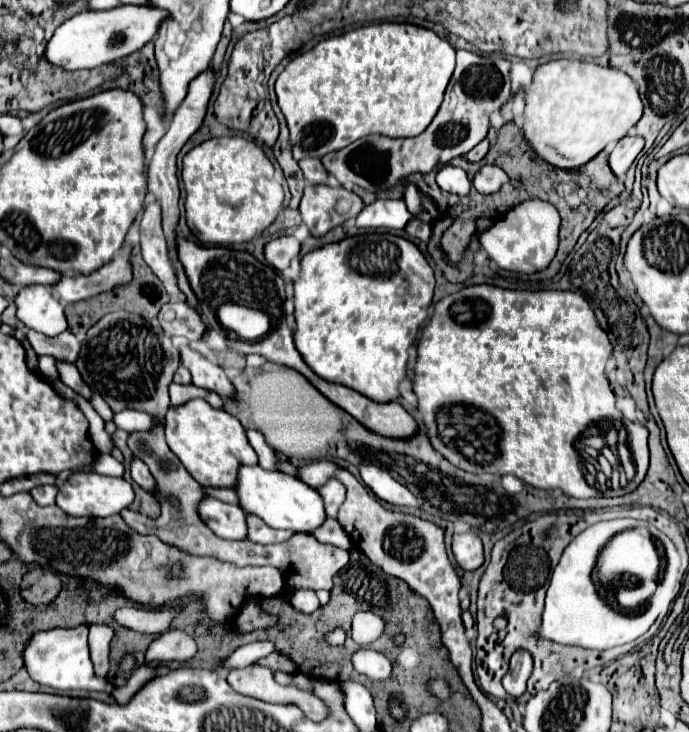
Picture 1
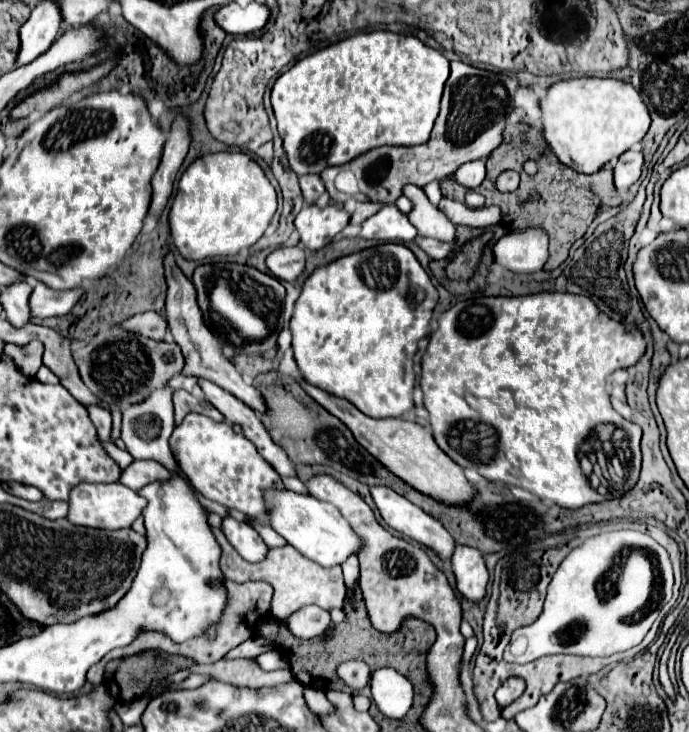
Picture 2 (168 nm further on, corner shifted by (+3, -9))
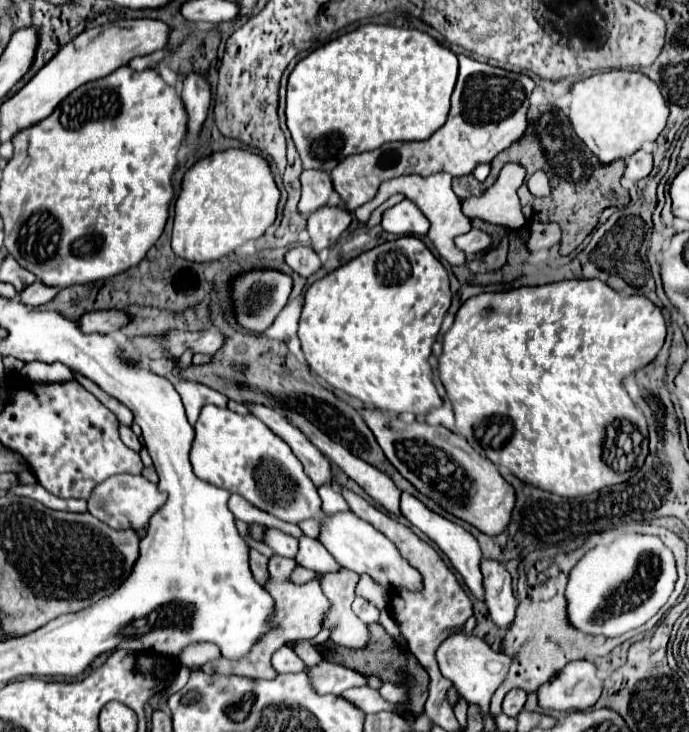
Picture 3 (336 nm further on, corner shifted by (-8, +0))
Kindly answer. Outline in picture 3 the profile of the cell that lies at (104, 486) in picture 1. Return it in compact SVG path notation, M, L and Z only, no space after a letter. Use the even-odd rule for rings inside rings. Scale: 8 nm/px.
M119 474L111 476L105 482L101 482L91 498L89 498L89 514L105 522L107 526L115 530L141 530L147 526L151 516L163 506L167 494L157 488L155 482L149 482L145 476L133 476L133 474Z

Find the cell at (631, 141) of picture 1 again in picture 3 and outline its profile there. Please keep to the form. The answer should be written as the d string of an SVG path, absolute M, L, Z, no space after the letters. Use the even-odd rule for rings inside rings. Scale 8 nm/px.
M641 148L637 150L629 160L627 160L627 168L625 168L625 180L631 180L631 182L639 182L643 178L649 176L651 172L651 166L653 166L653 160L651 160L651 152Z

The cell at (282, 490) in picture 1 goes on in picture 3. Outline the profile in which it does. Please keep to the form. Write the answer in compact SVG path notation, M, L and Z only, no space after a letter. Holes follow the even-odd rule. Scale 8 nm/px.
M339 512L333 516L323 514L321 522L323 522L323 528L321 528L319 540L323 546L327 546L327 550L343 568L353 570L359 576L363 574L371 576L385 590L393 590L393 588L405 588L411 592L421 590L423 578L419 576L419 570L411 568L411 564L399 554L397 546L391 544L389 538L383 536L379 530L375 530L371 524L357 518L353 512Z

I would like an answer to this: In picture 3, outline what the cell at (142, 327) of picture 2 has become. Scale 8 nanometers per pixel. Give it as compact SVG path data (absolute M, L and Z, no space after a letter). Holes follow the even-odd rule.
M95 310L95 312L85 312L77 324L79 324L79 330L83 330L83 334L91 334L91 332L111 334L121 326L125 326L127 322L129 322L129 316L117 310Z

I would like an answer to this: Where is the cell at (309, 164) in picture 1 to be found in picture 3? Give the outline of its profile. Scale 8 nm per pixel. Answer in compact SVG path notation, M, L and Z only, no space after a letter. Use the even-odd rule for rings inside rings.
M303 170L301 172L301 200L297 204L301 216L309 216L317 208L327 204L329 194L333 192L331 176L323 170Z

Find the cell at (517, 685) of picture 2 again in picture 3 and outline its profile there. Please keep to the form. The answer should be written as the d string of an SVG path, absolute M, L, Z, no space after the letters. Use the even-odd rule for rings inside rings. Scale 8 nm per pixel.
M519 688L511 690L511 692L505 696L505 700L503 700L503 714L507 714L507 716L517 716L517 714L521 712L525 700L527 700L527 692L525 692L525 690L519 690Z

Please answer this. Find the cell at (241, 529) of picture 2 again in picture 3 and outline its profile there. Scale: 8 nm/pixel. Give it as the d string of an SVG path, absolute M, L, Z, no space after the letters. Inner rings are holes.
M277 528L267 530L265 544L271 546L279 556L285 556L285 558L295 558L295 556L297 556L297 550L299 550L297 538L289 536L289 534L283 534L283 532L277 530Z

